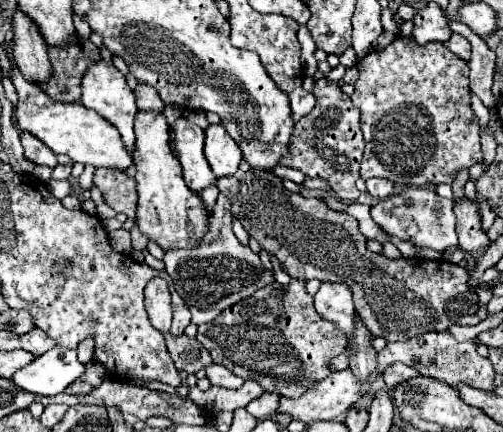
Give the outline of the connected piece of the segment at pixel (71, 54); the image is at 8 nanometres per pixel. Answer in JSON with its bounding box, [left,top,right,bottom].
[45,35,101,103]

